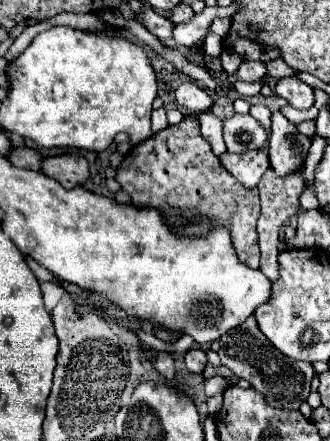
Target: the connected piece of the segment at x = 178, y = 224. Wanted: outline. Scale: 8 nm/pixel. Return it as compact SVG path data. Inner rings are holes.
M194 114L140 142L138 148L134 146L122 160L122 166L118 166L116 180L136 208L158 210L176 236L200 238L212 228L228 228L238 260L258 268L258 190L248 190L232 178L200 134L200 122Z

